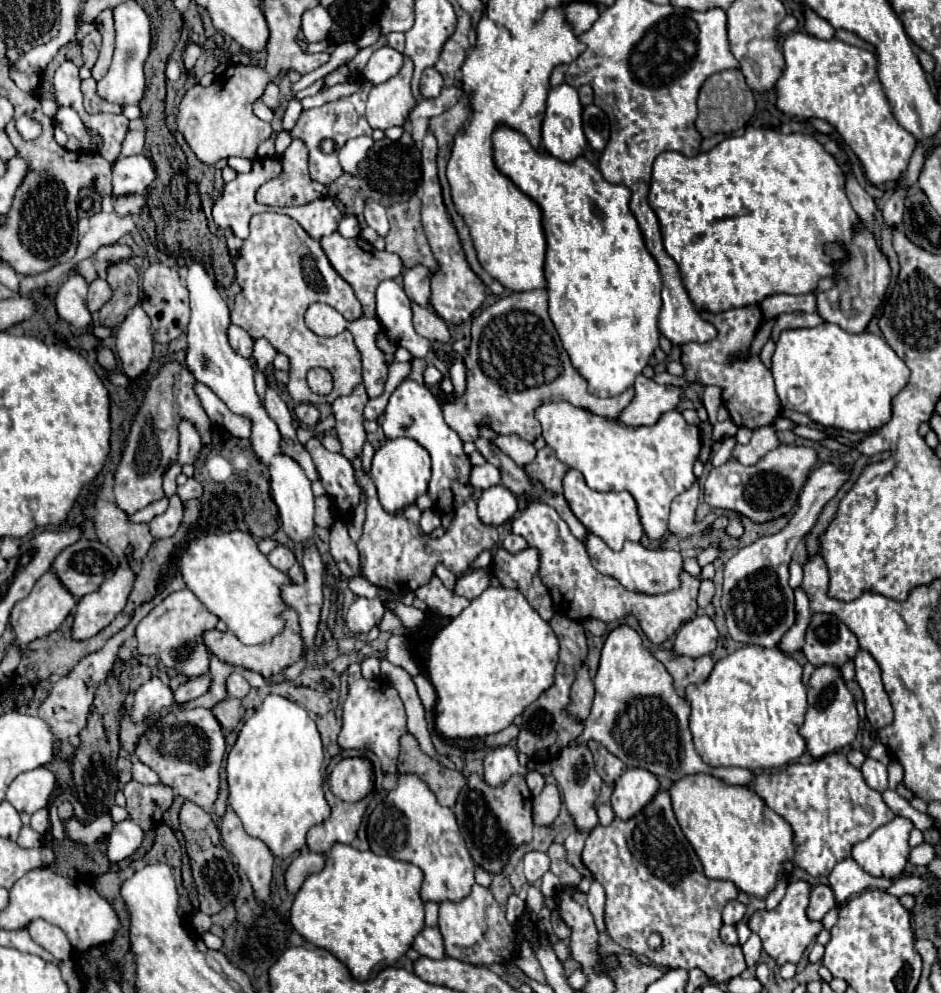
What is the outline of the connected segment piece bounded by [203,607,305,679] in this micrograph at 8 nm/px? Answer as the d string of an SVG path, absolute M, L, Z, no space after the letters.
M287 607L285 609L285 615L283 619L287 621L285 625L285 631L281 635L277 635L277 639L273 639L273 643L269 645L241 645L241 641L231 633L231 631L219 631L219 629L213 629L213 631L205 631L203 639L205 639L205 645L209 647L209 651L213 655L217 655L221 661L229 663L229 665L235 665L235 667L245 667L245 669L251 669L251 671L257 671L261 673L265 679L273 677L273 675L279 675L283 669L287 669L289 665L297 663L301 657L303 657L303 637L301 637L301 627L299 627L299 617L297 617L297 611Z

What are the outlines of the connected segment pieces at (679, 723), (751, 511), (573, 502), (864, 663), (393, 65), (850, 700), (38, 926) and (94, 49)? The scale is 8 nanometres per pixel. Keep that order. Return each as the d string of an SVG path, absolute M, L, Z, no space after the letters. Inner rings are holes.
M615 627L601 649L599 671L595 675L595 701L585 721L585 729L577 741L589 739L605 745L613 755L625 761L627 767L641 767L657 775L659 781L671 783L685 775L709 773L725 779L725 783L751 785L755 773L739 767L715 767L705 765L693 745L689 731L691 707L675 693L673 677L663 663L643 645L641 635L629 627Z
M779 445L777 449L761 457L759 463L753 467L743 467L741 463L731 459L721 467L711 469L705 481L705 503L709 503L715 509L737 511L739 515L745 515L757 523L775 519L791 511L815 463L817 463L815 449L793 445Z
M569 469L565 479L563 479L563 495L571 507L571 511L575 513L575 517L595 535L599 535L613 551L621 551L625 541L633 541L639 543L643 539L643 525L639 521L639 513L637 513L637 503L631 497L629 491L609 491L609 493L601 493L601 491L593 491L591 487L587 487L581 471L577 469Z
M859 649L855 655L855 681L863 689L869 723L875 729L889 725L893 721L893 707L883 685L881 667L865 649Z
M381 47L369 57L361 75L371 85L379 85L379 83L391 79L401 69L401 63L403 63L403 55L399 51L395 51L391 47Z
M821 665L809 679L809 693L807 693L809 709L805 715L805 723L801 727L801 735L807 743L807 751L813 757L829 755L849 743L855 741L859 731L859 715L855 707L855 697L845 685L841 669L837 665Z
M35 919L27 925L27 931L29 931L31 939L35 943L39 943L43 949L47 949L55 959L63 961L63 959L71 957L71 951L73 951L71 943L59 927L51 925L43 919Z
M97 37L97 43L83 43L81 49L83 49L85 65L87 67L93 67L93 63L95 63L95 59L99 55L99 49L101 49L101 37Z

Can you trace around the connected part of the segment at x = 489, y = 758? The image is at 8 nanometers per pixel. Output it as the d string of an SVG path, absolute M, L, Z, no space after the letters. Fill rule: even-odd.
M509 745L489 749L483 759L483 767L485 767L485 781L493 785L505 783L505 779L509 779L511 775L527 773L527 767L519 765L517 761L517 751Z

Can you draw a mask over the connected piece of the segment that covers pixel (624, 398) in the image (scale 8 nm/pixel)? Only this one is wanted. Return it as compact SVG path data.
M547 289L513 293L483 309L471 325L471 347L465 365L469 369L467 391L451 403L441 403L445 423L463 443L475 441L483 425L489 425L497 435L519 435L533 443L541 435L541 425L533 413L545 401L569 401L595 415L617 419L635 395L633 387L607 399L587 391L587 381L571 365L547 313Z

